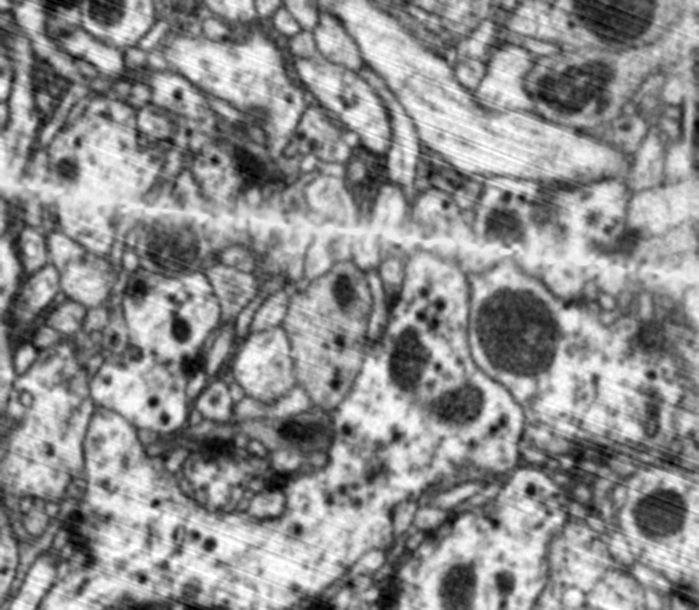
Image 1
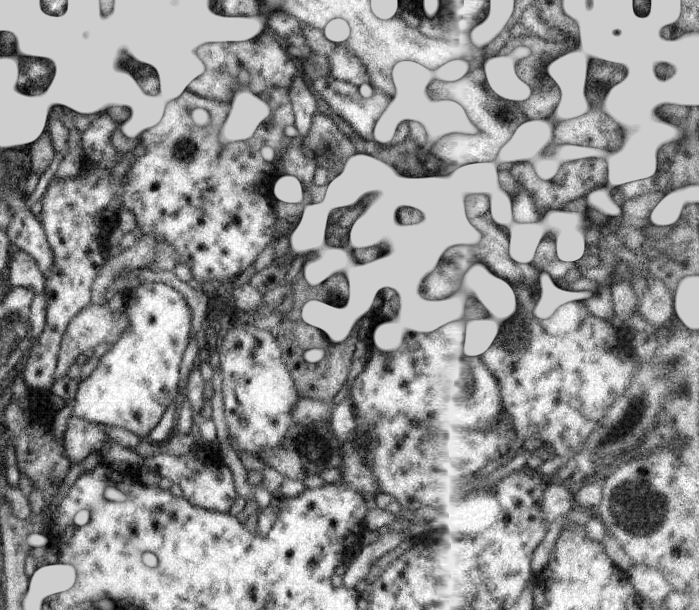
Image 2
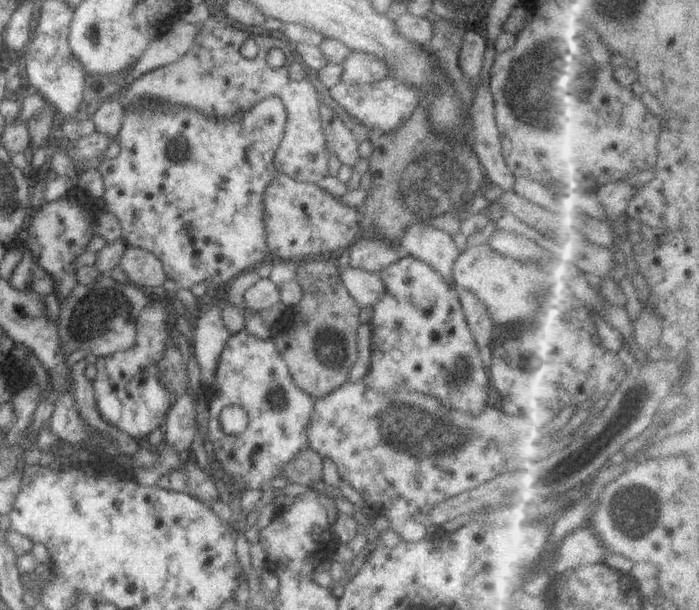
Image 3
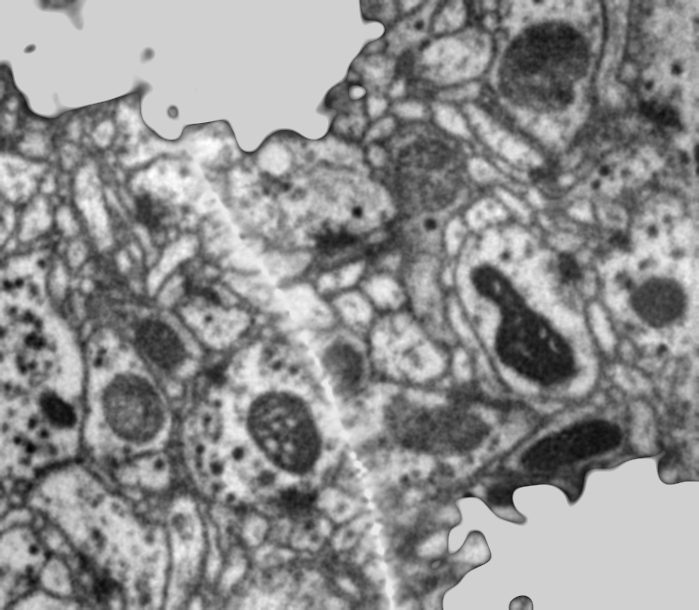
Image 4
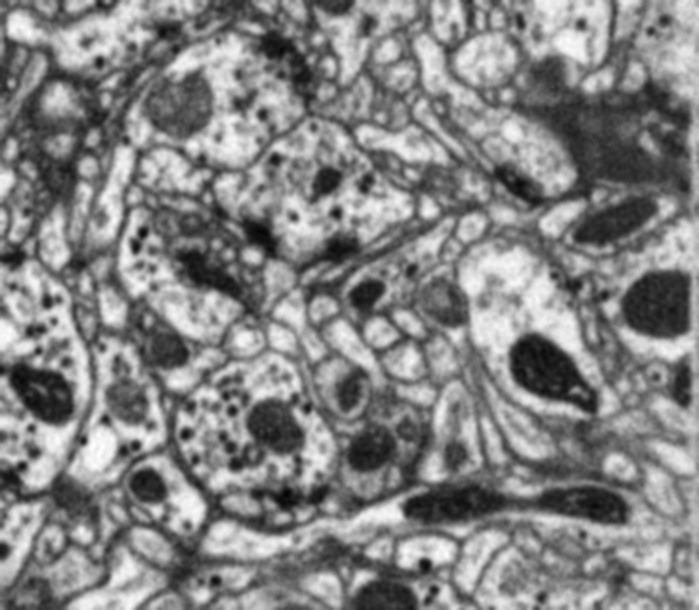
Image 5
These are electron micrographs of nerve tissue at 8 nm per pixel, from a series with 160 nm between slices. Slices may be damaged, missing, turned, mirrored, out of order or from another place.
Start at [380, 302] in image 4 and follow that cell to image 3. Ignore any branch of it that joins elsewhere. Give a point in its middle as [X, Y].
[364, 287]

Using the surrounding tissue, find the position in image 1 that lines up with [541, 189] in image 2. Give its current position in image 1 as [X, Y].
[535, 195]

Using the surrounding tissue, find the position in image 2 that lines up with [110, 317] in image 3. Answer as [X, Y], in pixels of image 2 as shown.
[111, 318]

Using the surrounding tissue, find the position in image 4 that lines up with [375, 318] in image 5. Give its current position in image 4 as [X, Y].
[373, 312]

